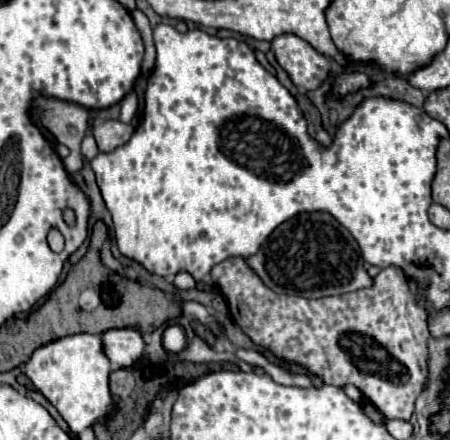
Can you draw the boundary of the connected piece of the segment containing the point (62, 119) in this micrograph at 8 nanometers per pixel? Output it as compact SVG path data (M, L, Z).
M36 98L36 110L42 112L42 124L56 136L56 140L70 148L70 160L66 170L70 174L78 172L84 164L80 154L80 142L88 128L88 110L74 102L64 102L56 98Z

